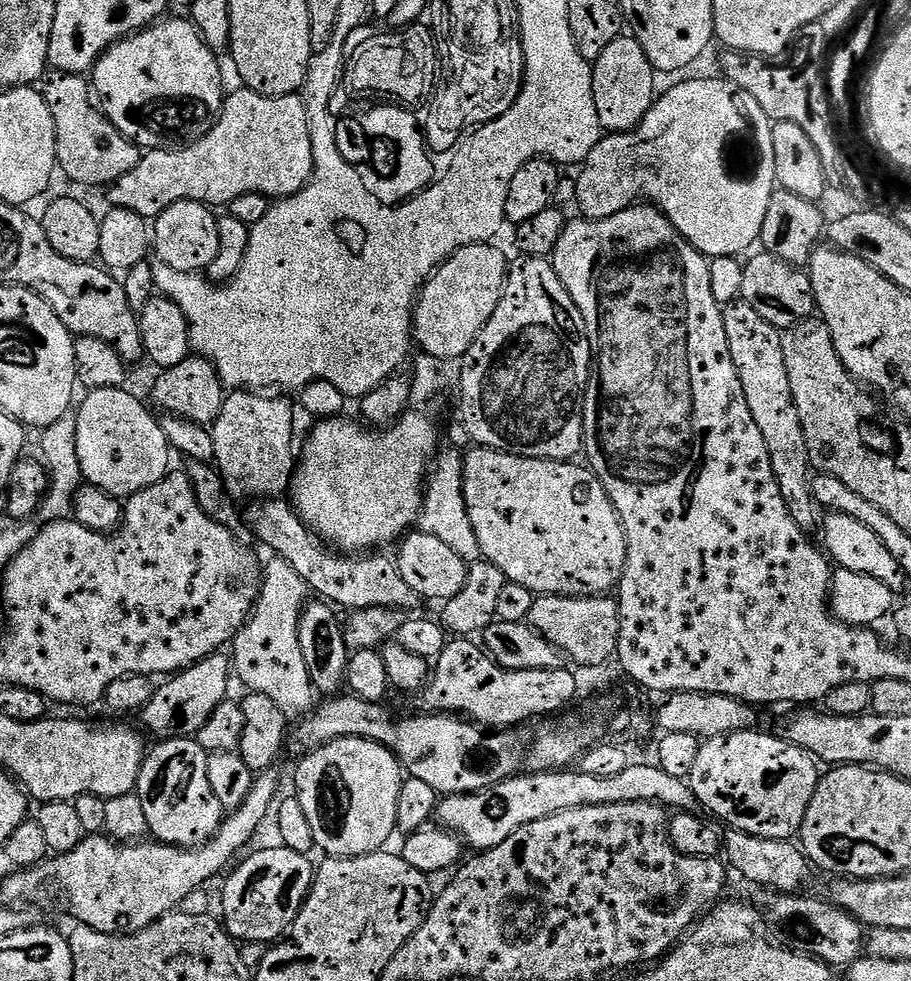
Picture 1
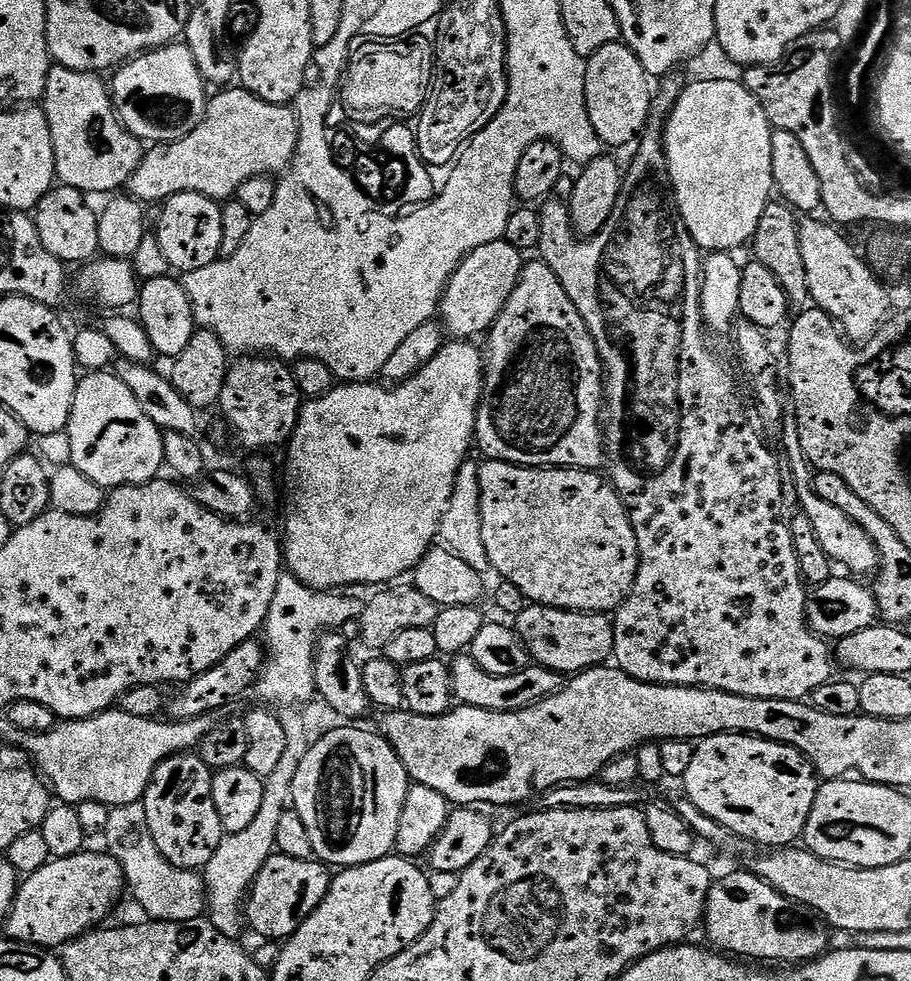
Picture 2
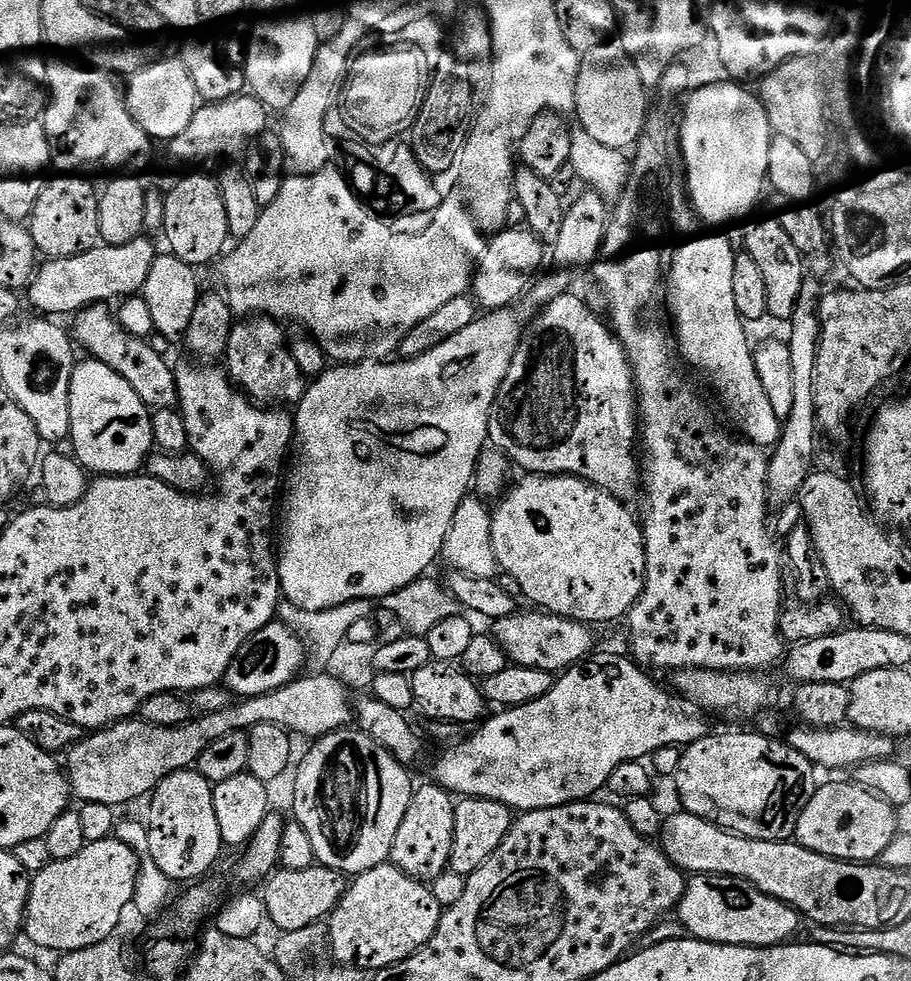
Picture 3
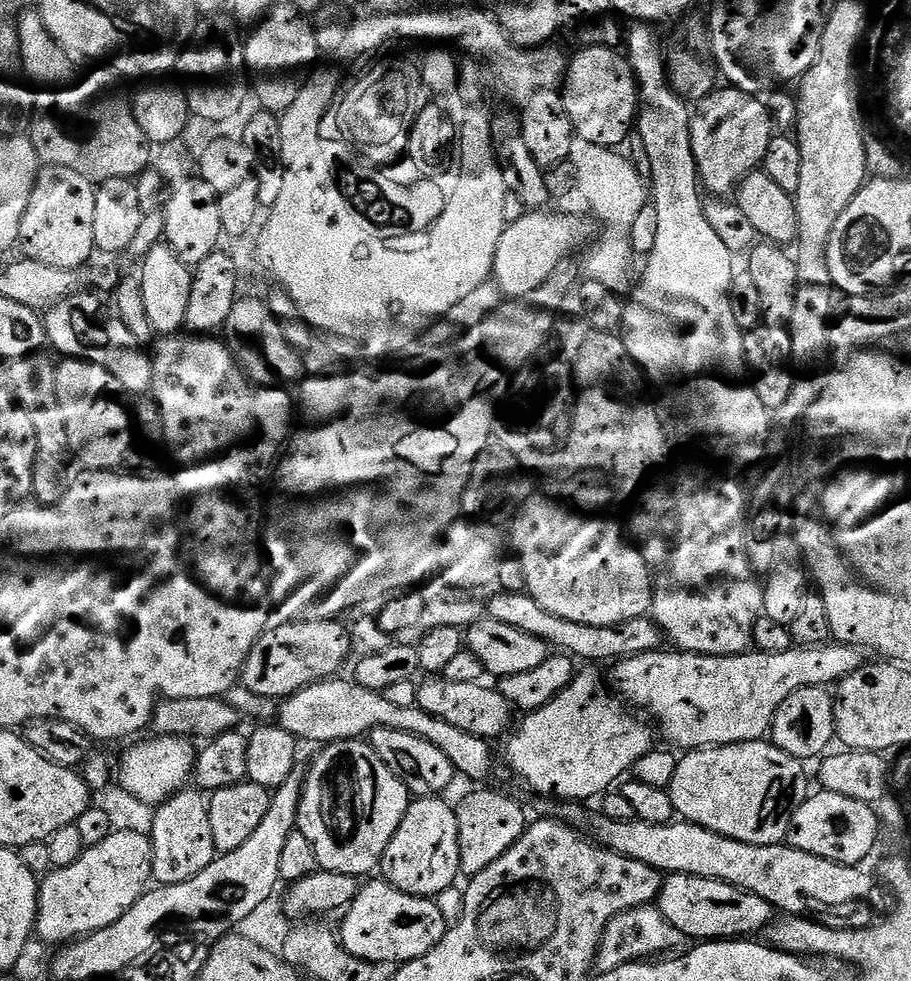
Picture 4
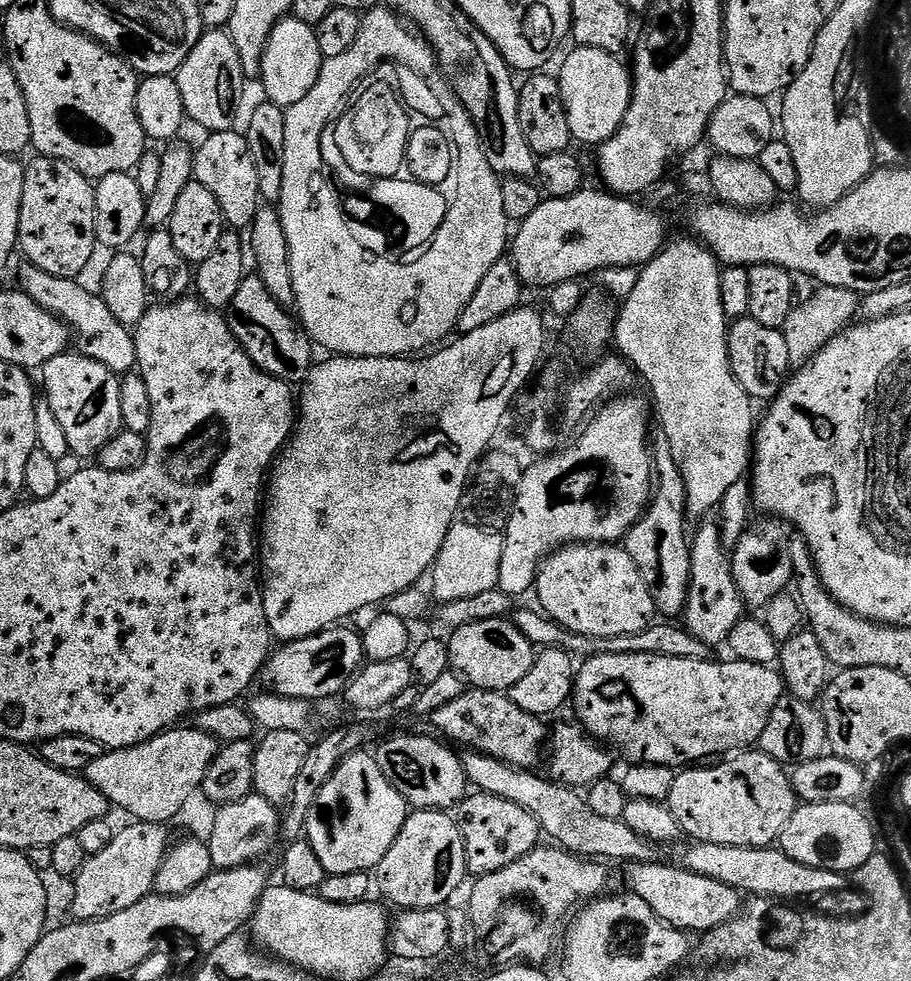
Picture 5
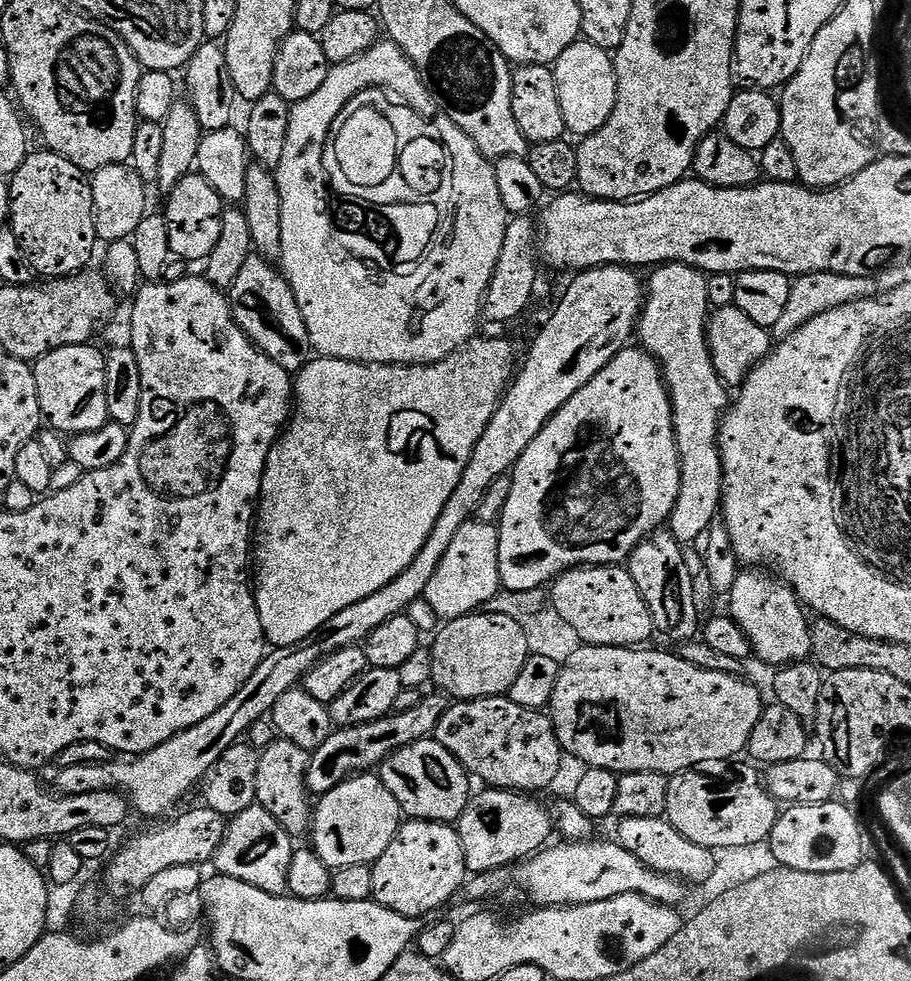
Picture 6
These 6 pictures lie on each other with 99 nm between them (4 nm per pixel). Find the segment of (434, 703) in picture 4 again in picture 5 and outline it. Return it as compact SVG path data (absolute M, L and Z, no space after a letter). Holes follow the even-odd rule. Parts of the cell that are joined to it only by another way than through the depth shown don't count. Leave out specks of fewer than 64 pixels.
M481 688L466 690L462 698L454 698L454 702L446 702L442 710L431 713L430 720L445 741L453 745L461 744L459 747L464 750L498 758L510 766L535 769L540 751L546 748L545 721L514 706L511 698L503 692L487 692Z

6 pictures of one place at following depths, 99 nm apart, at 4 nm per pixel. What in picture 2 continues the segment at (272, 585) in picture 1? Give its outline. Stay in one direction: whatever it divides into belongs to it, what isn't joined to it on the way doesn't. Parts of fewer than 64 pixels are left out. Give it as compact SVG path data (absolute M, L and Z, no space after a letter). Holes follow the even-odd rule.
M282 574L278 587L274 590L266 622L262 629L262 638L267 657L260 669L254 686L265 705L272 707L282 723L286 735L286 751L277 763L277 768L265 777L261 809L246 830L227 833L210 862L202 870L205 890L205 907L208 919L222 934L239 937L240 924L243 923L241 908L252 881L258 870L275 853L278 823L282 814L291 805L294 775L309 752L312 740L306 734L306 720L302 710L311 699L315 699L314 682L315 644L326 631L339 630L345 622L358 620L364 609L363 599L352 594L343 594L330 590L307 587L291 574Z

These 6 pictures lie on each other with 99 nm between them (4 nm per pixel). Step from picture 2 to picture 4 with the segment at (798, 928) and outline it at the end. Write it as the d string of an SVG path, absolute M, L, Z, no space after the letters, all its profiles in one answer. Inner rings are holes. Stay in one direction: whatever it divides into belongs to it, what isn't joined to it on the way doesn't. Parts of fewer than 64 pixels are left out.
M686 874L664 876L658 909L670 926L676 927L692 942L752 938L763 933L774 919L774 909L770 902L721 880Z

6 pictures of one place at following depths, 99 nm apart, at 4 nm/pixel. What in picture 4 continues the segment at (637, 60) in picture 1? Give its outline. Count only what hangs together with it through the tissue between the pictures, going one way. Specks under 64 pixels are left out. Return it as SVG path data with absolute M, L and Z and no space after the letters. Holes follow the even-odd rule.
M581 48L575 54L577 56L573 60L571 57L567 61L562 81L562 95L566 102L566 114L570 114L570 122L579 139L594 142L594 146L619 149L620 143L627 138L628 132L630 136L633 131L638 115L638 89L632 66L614 48Z

